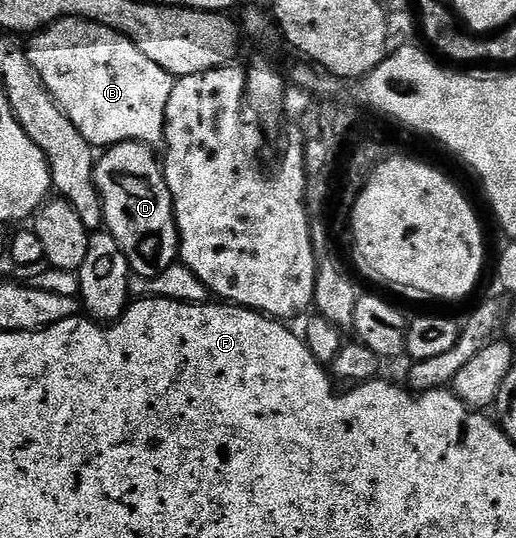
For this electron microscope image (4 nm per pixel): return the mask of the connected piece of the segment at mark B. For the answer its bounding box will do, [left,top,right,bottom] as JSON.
[28,18,175,148]

